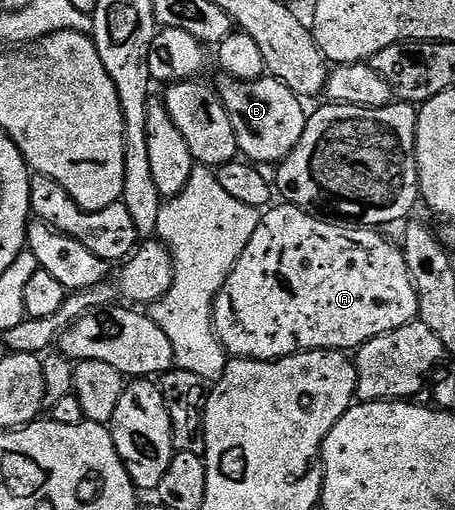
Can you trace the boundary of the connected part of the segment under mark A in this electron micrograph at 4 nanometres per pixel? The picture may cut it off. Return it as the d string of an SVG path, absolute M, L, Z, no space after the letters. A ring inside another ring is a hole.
M288 202L279 204L270 207L262 215L255 234L251 234L251 242L247 242L247 250L243 250L239 262L235 262L223 290L219 290L213 303L213 329L217 331L221 345L225 347L230 357L242 360L279 360L283 356L293 356L297 352L314 352L320 348L356 350L371 338L379 334L387 334L391 330L399 330L399 326L407 326L418 319L417 291L407 270L405 253L398 245L396 248L391 241L384 240L380 236L382 234L380 231L354 226L349 222L334 222L328 218L315 216L311 212L305 212L302 208L296 208L294 204Z

